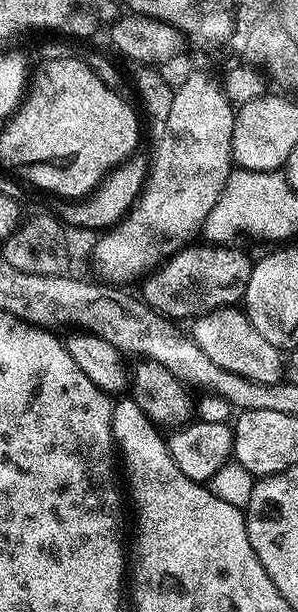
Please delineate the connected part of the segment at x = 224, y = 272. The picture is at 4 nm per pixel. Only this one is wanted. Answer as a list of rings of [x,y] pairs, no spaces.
[[[195,242],[185,251],[176,252],[163,260],[141,281],[141,299],[152,311],[159,312],[171,322],[184,318],[189,309],[199,308],[208,302],[237,301],[244,286],[248,286],[248,278],[252,278],[260,263],[259,257],[254,257],[250,252],[253,251],[233,244]]]

